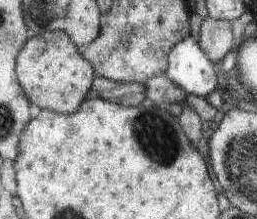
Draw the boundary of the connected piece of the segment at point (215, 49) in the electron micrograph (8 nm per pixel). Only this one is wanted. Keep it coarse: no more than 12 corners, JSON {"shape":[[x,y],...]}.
{"shape":[[201,20],[198,46],[218,65],[234,46],[237,28],[226,20]]}

